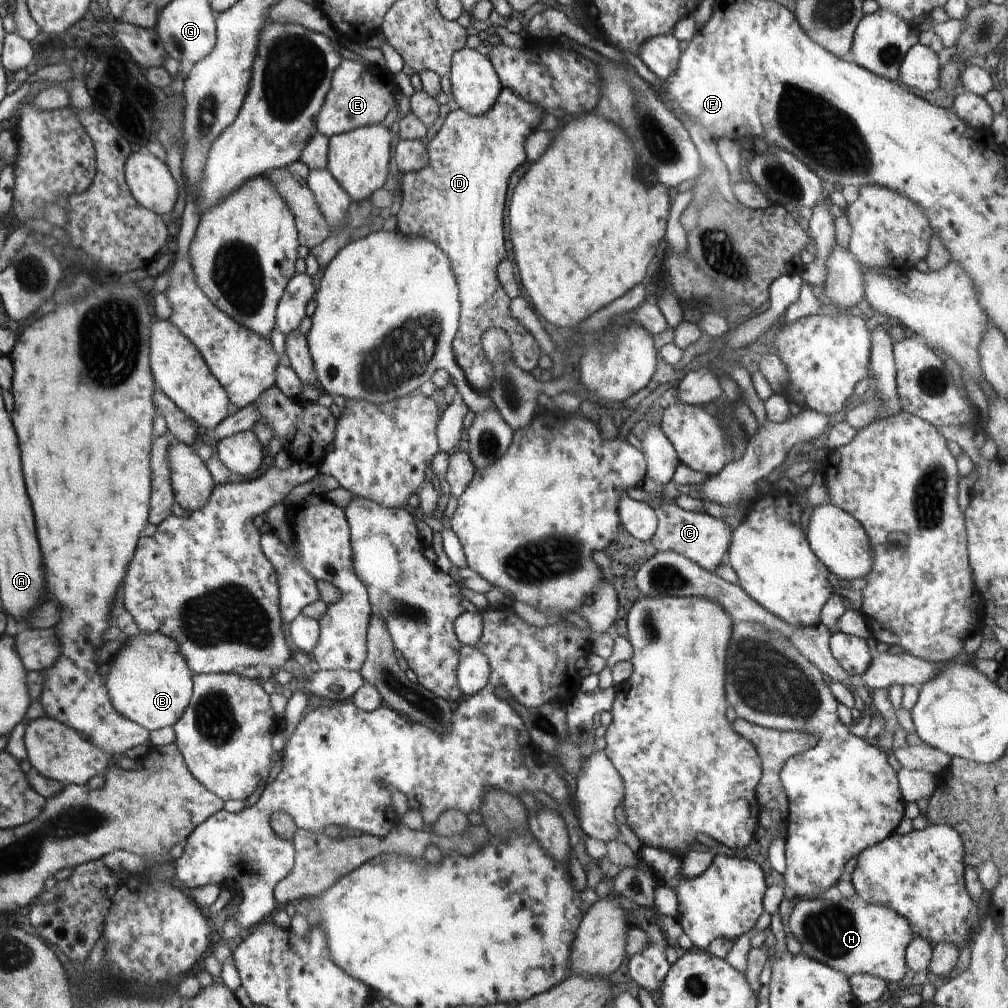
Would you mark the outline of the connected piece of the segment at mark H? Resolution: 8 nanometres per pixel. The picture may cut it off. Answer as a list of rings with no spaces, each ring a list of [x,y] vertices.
[[[858,895],[842,897],[837,904],[820,898],[796,900],[789,925],[804,954],[847,977],[862,973],[896,984],[908,971],[905,950],[913,932],[908,921],[890,907],[866,902]]]

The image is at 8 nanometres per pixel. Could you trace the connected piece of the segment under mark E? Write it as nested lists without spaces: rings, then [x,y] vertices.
[[[344,59],[333,72],[330,90],[317,116],[317,132],[330,138],[358,127],[378,124],[396,105],[397,93],[394,76],[388,69],[378,65],[365,67],[360,61]]]

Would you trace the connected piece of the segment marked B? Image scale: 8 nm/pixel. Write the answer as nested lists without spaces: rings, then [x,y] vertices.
[[[142,633],[130,638],[107,664],[108,670],[103,676],[110,694],[110,702],[120,714],[125,715],[132,722],[146,727],[146,730],[158,730],[164,726],[172,726],[186,710],[193,693],[193,680],[190,667],[180,652],[178,643],[162,633]]]

